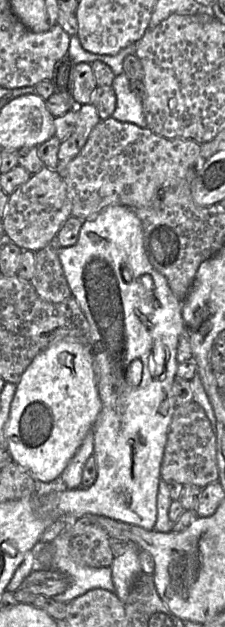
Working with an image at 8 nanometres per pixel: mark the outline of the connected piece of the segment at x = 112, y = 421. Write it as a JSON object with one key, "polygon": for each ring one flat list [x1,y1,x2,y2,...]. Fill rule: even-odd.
{"polygon":[[112,205,105,208,92,218,83,221,79,238,76,244,70,247,60,247,59,259,71,289,72,296,77,300,82,312,90,325,92,338,93,365,96,376,96,385,102,402,101,412,94,425,94,454,96,456,97,478,92,486,87,489,65,489,44,498,38,498,37,502,41,511,51,519,77,519,85,514,101,515,111,519,137,525,146,530,154,530,157,519,157,494,158,485,161,480,160,465,167,441,167,433,176,408,175,396,173,394,173,382,176,377,178,366,177,348,179,336,185,328,182,317,182,301,171,291,166,278,159,273,150,263,144,247,143,228,140,219,133,209,124,205],[127,269,132,274,131,281,125,281,122,270]]}

